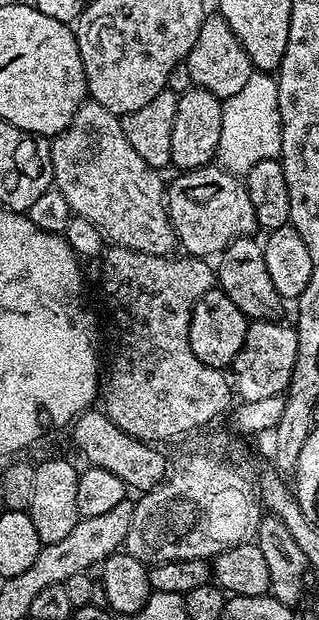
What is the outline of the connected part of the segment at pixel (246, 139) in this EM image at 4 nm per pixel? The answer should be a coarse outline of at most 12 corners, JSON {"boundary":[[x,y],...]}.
{"boundary":[[254,73],[223,100],[216,159],[237,177],[279,159],[278,85]]}

